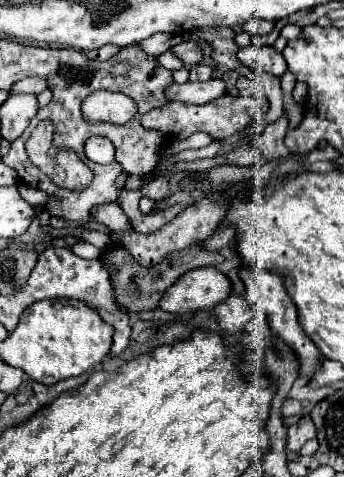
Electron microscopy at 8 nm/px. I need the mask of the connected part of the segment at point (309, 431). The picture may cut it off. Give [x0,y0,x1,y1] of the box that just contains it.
[285,416,315,454]

